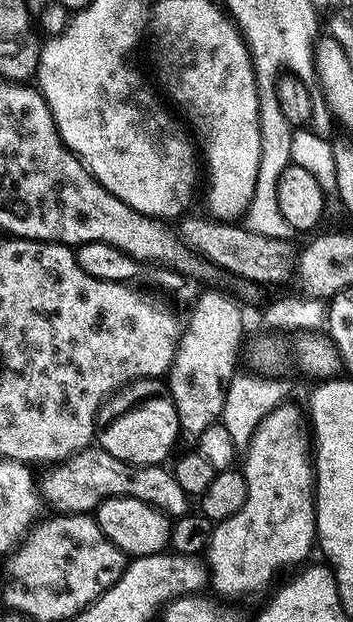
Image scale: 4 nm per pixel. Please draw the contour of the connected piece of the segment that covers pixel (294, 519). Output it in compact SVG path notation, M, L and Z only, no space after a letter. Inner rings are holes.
M291 400L274 406L263 417L253 432L251 441L245 447L247 455L243 458L241 469L245 476L247 495L241 512L218 523L211 533L209 545L205 550L205 560L211 573L210 585L215 585L214 593L239 594L251 590L258 582L263 582L278 566L307 554L317 542L315 533L315 467L313 465L313 442L309 437L309 426L303 423L305 414L291 403Z

